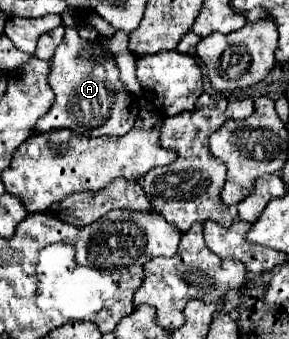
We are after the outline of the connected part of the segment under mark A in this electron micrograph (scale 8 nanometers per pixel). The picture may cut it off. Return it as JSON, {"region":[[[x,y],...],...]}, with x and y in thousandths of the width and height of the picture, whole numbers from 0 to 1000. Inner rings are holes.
{"region":[[[228,83],[221,118],[180,171],[173,254],[194,277],[194,301],[180,307],[166,336],[131,354],[125,389],[180,378],[249,378],[311,407],[367,395],[429,401],[478,348],[478,295],[422,248],[401,183],[374,177],[346,153],[346,136],[284,118],[270,106],[270,83]],[[311,142],[325,147],[332,171],[277,171],[277,153]]]}

